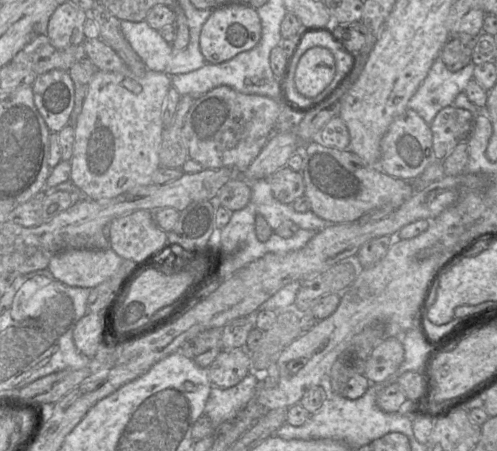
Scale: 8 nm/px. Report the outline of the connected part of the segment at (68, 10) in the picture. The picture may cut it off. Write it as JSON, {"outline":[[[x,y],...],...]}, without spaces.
{"outline":[[[70,1],[59,5],[50,17],[46,35],[56,49],[81,45],[85,40],[84,23],[89,13]]]}

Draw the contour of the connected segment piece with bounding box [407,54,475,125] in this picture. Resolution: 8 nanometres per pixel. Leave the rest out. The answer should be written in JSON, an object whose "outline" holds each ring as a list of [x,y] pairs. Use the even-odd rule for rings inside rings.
{"outline":[[[439,54],[407,107],[430,125],[441,109],[452,105],[456,96],[464,92],[467,83],[473,78],[474,67],[472,61],[462,69],[451,72]]]}

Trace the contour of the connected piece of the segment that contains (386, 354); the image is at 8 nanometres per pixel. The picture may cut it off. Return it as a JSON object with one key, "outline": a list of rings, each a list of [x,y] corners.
{"outline":[[[395,337],[381,340],[367,359],[363,375],[370,383],[389,382],[404,360],[404,348]]]}

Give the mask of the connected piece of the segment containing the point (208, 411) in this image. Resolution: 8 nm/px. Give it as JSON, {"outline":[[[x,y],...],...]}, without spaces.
{"outline":[[[251,369],[251,372],[235,386],[230,388],[212,386],[204,408],[204,415],[211,420],[215,431],[223,422],[233,421],[255,398],[260,381],[261,376]]]}

